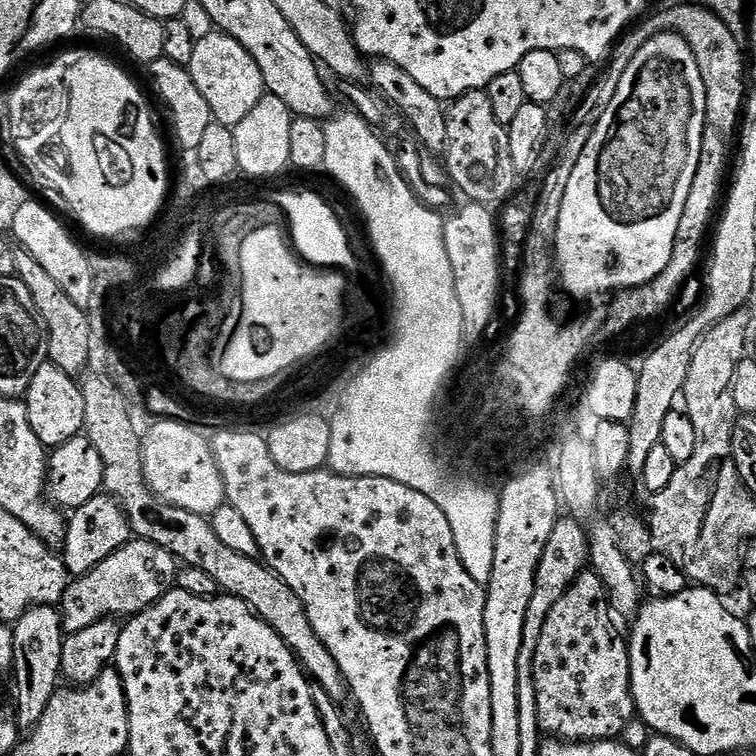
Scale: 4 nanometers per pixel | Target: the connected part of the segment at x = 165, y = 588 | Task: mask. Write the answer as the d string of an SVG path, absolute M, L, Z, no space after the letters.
M133 538L126 546L110 554L110 558L96 564L94 570L71 581L58 605L60 625L65 633L71 634L86 630L86 626L94 626L99 620L120 616L131 618L162 599L165 592L172 591L177 580L176 557L154 542Z

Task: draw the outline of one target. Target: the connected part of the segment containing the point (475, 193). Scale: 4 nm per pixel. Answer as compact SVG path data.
M487 91L467 92L451 101L446 108L446 146L442 153L442 163L449 181L456 183L456 188L473 204L485 206L503 205L504 201L516 191L518 174L514 170L514 162L510 159L510 138L507 127L494 118L494 110L490 106Z

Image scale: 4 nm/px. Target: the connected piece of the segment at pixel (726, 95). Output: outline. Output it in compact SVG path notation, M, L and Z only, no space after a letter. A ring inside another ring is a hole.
M682 2L673 8L665 7L663 11L664 17L652 16L649 20L641 19L635 27L625 31L616 41L606 60L608 69L593 79L584 101L576 108L574 116L575 119L580 119L579 127L590 129L596 127L606 106L610 106L610 98L614 98L618 90L622 74L626 74L626 66L630 66L630 58L634 58L634 54L638 54L638 50L642 50L644 43L654 34L665 31L676 32L682 38L686 38L690 50L694 52L694 62L698 62L698 70L702 73L702 86L706 86L707 124L716 124L715 127L720 128L720 136L724 136L728 128L738 128L741 123L740 107L744 104L744 52L740 49L743 48L741 41L736 40L734 34L730 34L726 22L722 22L720 15L713 9L703 8L695 2Z

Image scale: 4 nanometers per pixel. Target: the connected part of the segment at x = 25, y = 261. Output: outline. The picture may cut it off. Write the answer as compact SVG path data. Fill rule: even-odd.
M17 251L16 273L34 298L48 328L49 361L71 376L79 377L86 369L90 354L90 324L88 313L63 293L58 282L28 252Z

